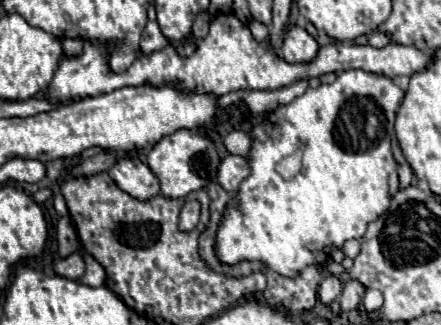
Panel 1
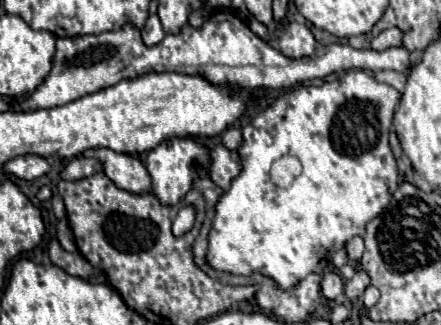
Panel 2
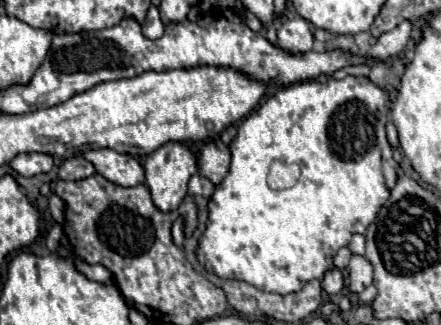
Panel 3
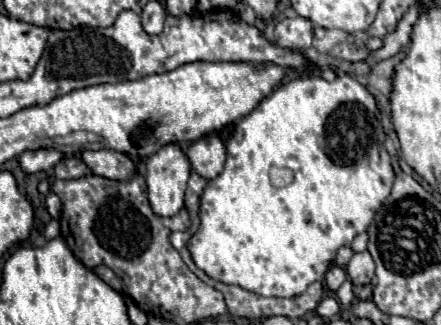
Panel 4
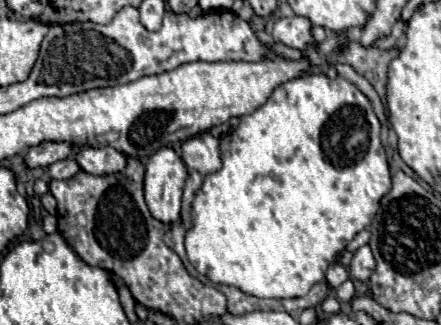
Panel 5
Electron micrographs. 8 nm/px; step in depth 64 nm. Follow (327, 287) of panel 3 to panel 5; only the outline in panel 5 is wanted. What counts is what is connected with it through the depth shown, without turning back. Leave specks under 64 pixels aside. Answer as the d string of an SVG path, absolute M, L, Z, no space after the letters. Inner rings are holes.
M334 262L328 270L326 270L326 280L328 280L328 284L332 286L332 288L338 288L344 280L348 280L350 278L350 274L348 274L348 270L340 264L340 262Z

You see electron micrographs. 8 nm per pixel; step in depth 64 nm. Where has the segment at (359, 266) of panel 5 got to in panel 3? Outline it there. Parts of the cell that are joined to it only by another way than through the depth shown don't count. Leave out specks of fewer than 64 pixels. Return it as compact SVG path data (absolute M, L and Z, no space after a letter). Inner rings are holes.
M352 256L348 270L350 270L348 290L352 294L360 294L366 286L372 284L372 266L368 264L368 260L364 256Z

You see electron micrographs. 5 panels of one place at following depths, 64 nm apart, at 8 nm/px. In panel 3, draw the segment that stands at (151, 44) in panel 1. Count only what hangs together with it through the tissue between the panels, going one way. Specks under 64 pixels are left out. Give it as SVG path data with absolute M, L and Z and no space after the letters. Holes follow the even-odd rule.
M150 6L150 12L146 16L146 22L142 24L142 34L148 38L148 40L158 40L162 34L164 34L164 24L160 20L160 14L158 14L158 8Z

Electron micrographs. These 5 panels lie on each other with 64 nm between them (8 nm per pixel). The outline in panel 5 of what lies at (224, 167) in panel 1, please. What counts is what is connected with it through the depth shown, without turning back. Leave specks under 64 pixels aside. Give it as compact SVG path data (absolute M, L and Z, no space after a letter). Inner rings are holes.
M210 132L194 136L192 140L186 140L182 144L182 160L188 168L200 172L202 176L218 172L220 170L220 142Z

